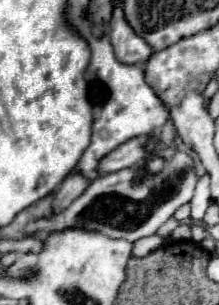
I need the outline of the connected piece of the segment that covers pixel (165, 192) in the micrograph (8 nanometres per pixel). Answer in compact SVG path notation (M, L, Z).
M166 123L162 127L162 135L164 137L152 155L152 157L160 157L164 161L162 171L148 173L146 165L140 163L136 167L126 167L116 173L100 175L64 211L50 215L50 217L42 217L42 219L32 219L26 225L24 235L26 237L38 235L38 233L52 235L52 233L60 233L66 229L84 229L84 231L100 231L110 239L126 239L132 243L142 237L154 235L158 231L158 227L162 223L166 223L178 207L190 203L190 199L194 195L194 187L198 183L194 159L188 153L176 149L172 143L170 123Z

